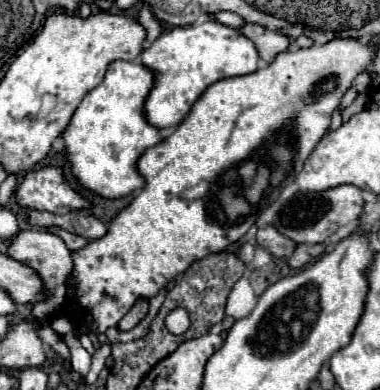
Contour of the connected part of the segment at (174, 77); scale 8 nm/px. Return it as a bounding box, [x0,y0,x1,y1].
[141,20,257,128]

